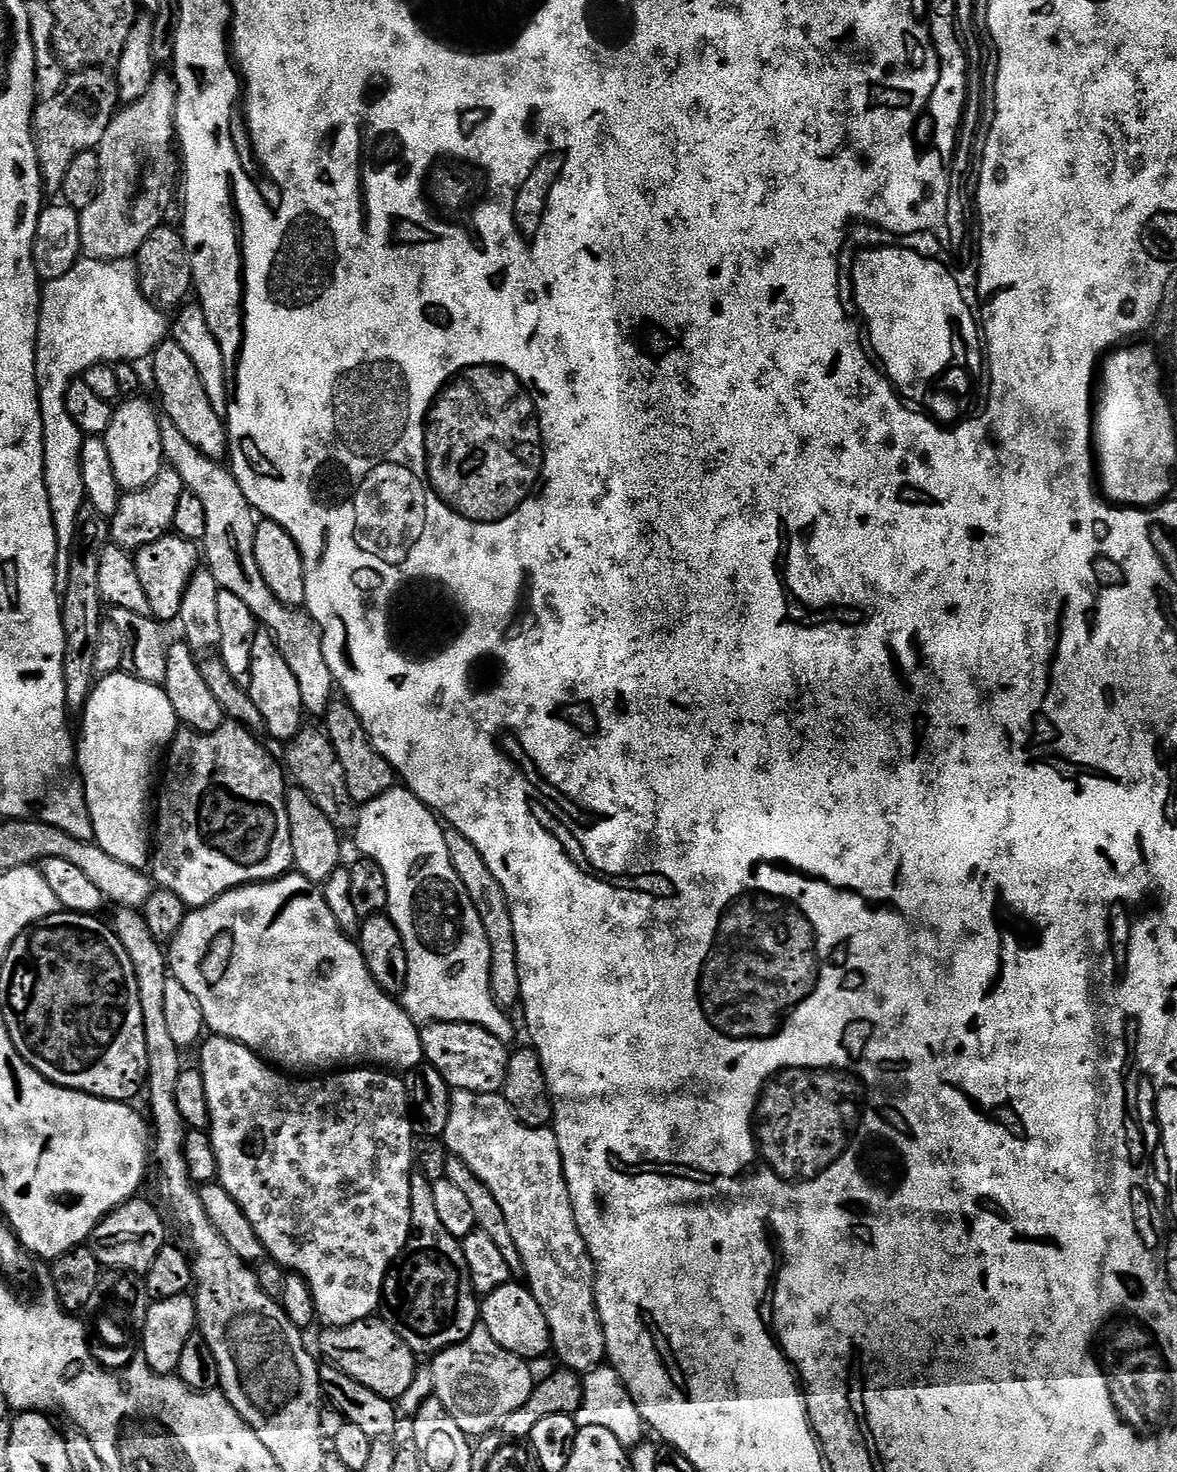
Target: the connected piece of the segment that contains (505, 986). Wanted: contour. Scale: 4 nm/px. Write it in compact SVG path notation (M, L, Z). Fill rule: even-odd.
M445 831L446 846L450 850L450 862L454 862L454 870L458 870L458 878L462 878L462 886L466 886L466 894L474 902L474 910L478 910L478 918L482 918L482 927L486 930L486 942L490 942L490 990L492 997L500 1003L501 1008L512 1010L521 1003L520 979L518 978L518 942L514 942L514 922L510 918L510 906L506 902L506 894L502 886L498 886L498 878L490 874L486 862L474 850L474 846L466 837L457 832Z

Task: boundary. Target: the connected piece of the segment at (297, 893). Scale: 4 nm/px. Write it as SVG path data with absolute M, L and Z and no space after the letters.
M289 874L286 876L279 876L277 880L270 880L262 884L247 884L245 888L235 888L233 892L222 894L217 900L210 902L204 908L197 908L189 911L184 917L184 921L178 930L178 934L170 941L170 947L167 949L166 955L168 957L168 966L171 975L178 982L182 982L182 986L186 986L186 990L190 990L190 994L194 994L194 998L198 998L198 1002L202 1006L204 1022L209 1033L218 1036L225 1036L234 1042L245 1044L247 1048L251 1048L253 1052L259 1054L265 1061L271 1062L273 1065L279 1066L281 1069L328 1068L324 1070L344 1070L349 1066L375 1066L380 1070L395 1070L397 1073L407 1074L411 1068L419 1068L424 1060L424 1051L422 1050L422 1042L420 1041L420 1028L418 1027L417 1021L413 1020L412 1017L408 1015L408 1011L397 1003L393 997L389 996L387 992L382 991L378 986L378 982L374 982L374 978L370 975L370 973L368 973L368 967L364 961L364 955L360 952L359 943L357 943L355 939L349 938L345 935L344 931L340 929L338 922L334 918L334 914L330 914L330 906L326 906L326 898L324 897L323 891L321 891L317 885L311 884L304 876L299 874Z

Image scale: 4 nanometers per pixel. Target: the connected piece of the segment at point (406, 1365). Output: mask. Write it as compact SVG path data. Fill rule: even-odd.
M369 1318L345 1328L324 1330L320 1336L320 1352L319 1355L324 1355L331 1367L342 1370L354 1378L354 1382L362 1382L362 1386L374 1390L374 1394L393 1402L406 1394L418 1369L416 1353L402 1342L400 1335L384 1318Z

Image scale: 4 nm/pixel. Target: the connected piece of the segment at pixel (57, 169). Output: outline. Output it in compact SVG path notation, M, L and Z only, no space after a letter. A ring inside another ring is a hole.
M85 70L69 75L56 97L41 99L37 103L32 114L32 130L36 157L40 159L40 178L49 193L60 192L66 170L70 170L70 162L74 162L78 154L99 149L102 134L106 134L117 111L116 82L104 70Z

